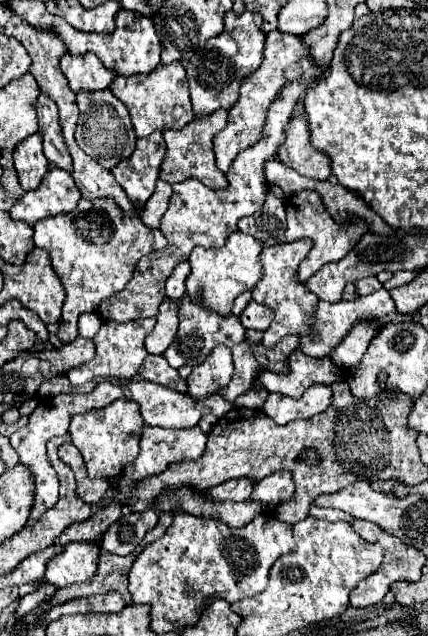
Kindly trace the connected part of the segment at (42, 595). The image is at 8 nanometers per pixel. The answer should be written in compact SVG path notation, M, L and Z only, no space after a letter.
M40 582L38 586L34 586L18 604L18 610L16 610L16 616L22 616L26 612L30 612L30 608L38 608L42 602L50 600L50 596L56 592L54 584L50 582Z

